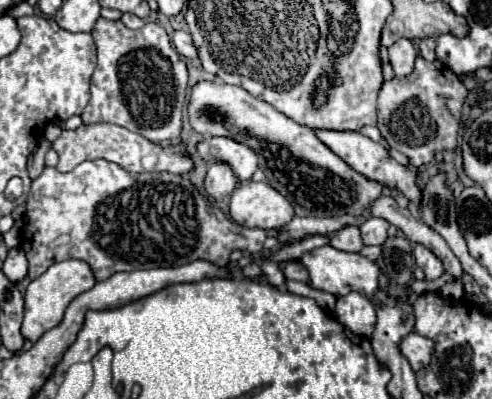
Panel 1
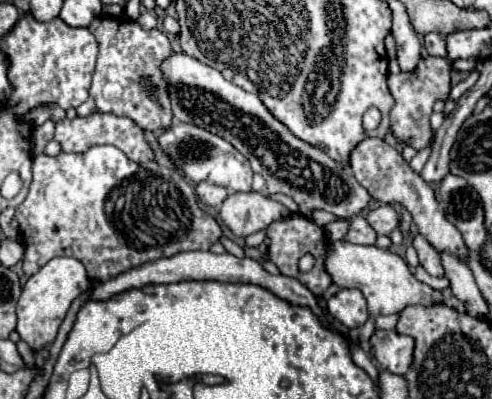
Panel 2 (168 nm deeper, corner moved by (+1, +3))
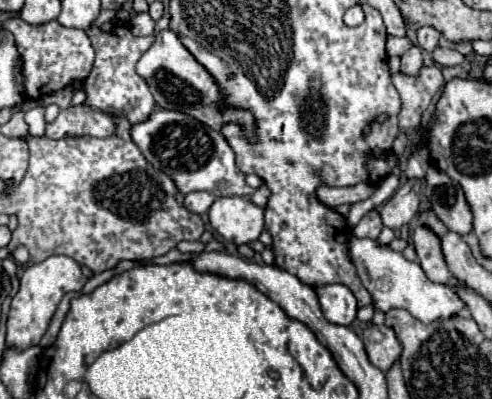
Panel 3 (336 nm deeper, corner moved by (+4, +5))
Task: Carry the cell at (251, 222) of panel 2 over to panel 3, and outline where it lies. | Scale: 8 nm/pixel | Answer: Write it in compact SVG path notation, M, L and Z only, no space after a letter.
M220 197L208 211L210 225L236 245L256 241L264 229L264 209L246 197Z

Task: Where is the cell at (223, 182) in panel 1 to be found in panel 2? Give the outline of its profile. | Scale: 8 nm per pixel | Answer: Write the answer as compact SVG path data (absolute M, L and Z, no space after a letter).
M201 181L201 183L197 183L197 195L199 195L199 199L201 199L203 203L213 205L213 207L219 207L229 193L227 193L227 189L221 187L221 185L213 185L213 183Z

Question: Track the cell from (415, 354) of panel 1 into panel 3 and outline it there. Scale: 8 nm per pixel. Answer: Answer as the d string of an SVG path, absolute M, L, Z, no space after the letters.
M370 325L364 335L364 345L366 345L366 353L372 361L372 365L376 365L380 371L388 371L392 367L394 361L400 359L400 343L394 335L394 331L386 325Z

